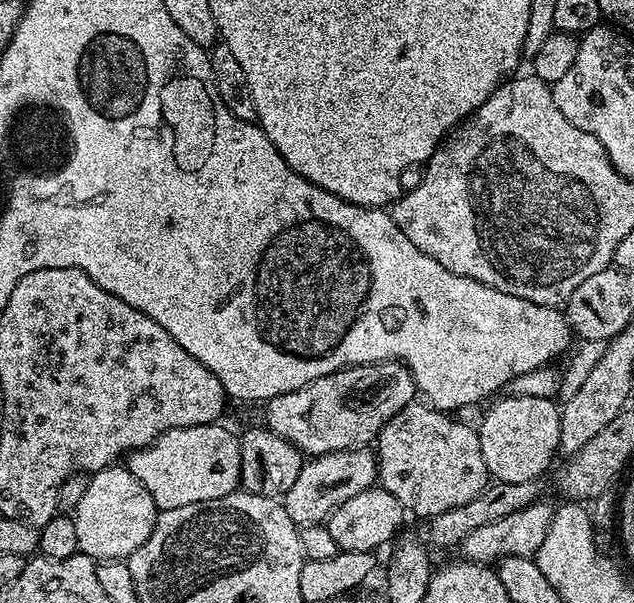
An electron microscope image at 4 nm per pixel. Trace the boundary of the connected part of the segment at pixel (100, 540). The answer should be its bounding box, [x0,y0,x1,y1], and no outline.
[72,463,159,562]

